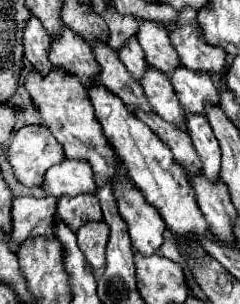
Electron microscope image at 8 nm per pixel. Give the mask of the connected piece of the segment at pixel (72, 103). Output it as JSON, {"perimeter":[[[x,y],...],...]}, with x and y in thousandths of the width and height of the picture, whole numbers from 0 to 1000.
{"perimeter":[[[129,220],[104,253],[104,286],[171,391],[188,398],[221,451],[263,477],[271,510],[288,523],[363,523],[396,576],[454,589],[454,576],[471,576],[479,563],[479,497],[438,457],[438,444],[421,444],[421,418],[404,418],[404,391],[388,391],[388,352],[371,352],[371,326],[354,326],[354,293],[329,253],[271,234],[263,220],[221,220],[196,247]]]}

